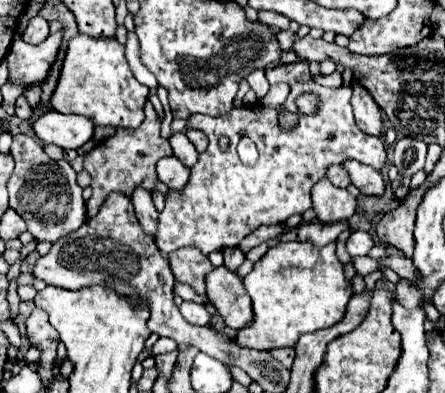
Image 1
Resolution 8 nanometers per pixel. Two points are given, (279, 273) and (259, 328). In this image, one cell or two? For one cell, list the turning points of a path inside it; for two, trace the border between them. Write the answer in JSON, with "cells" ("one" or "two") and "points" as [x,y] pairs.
{"cells":"one","points":[[270,301]]}

